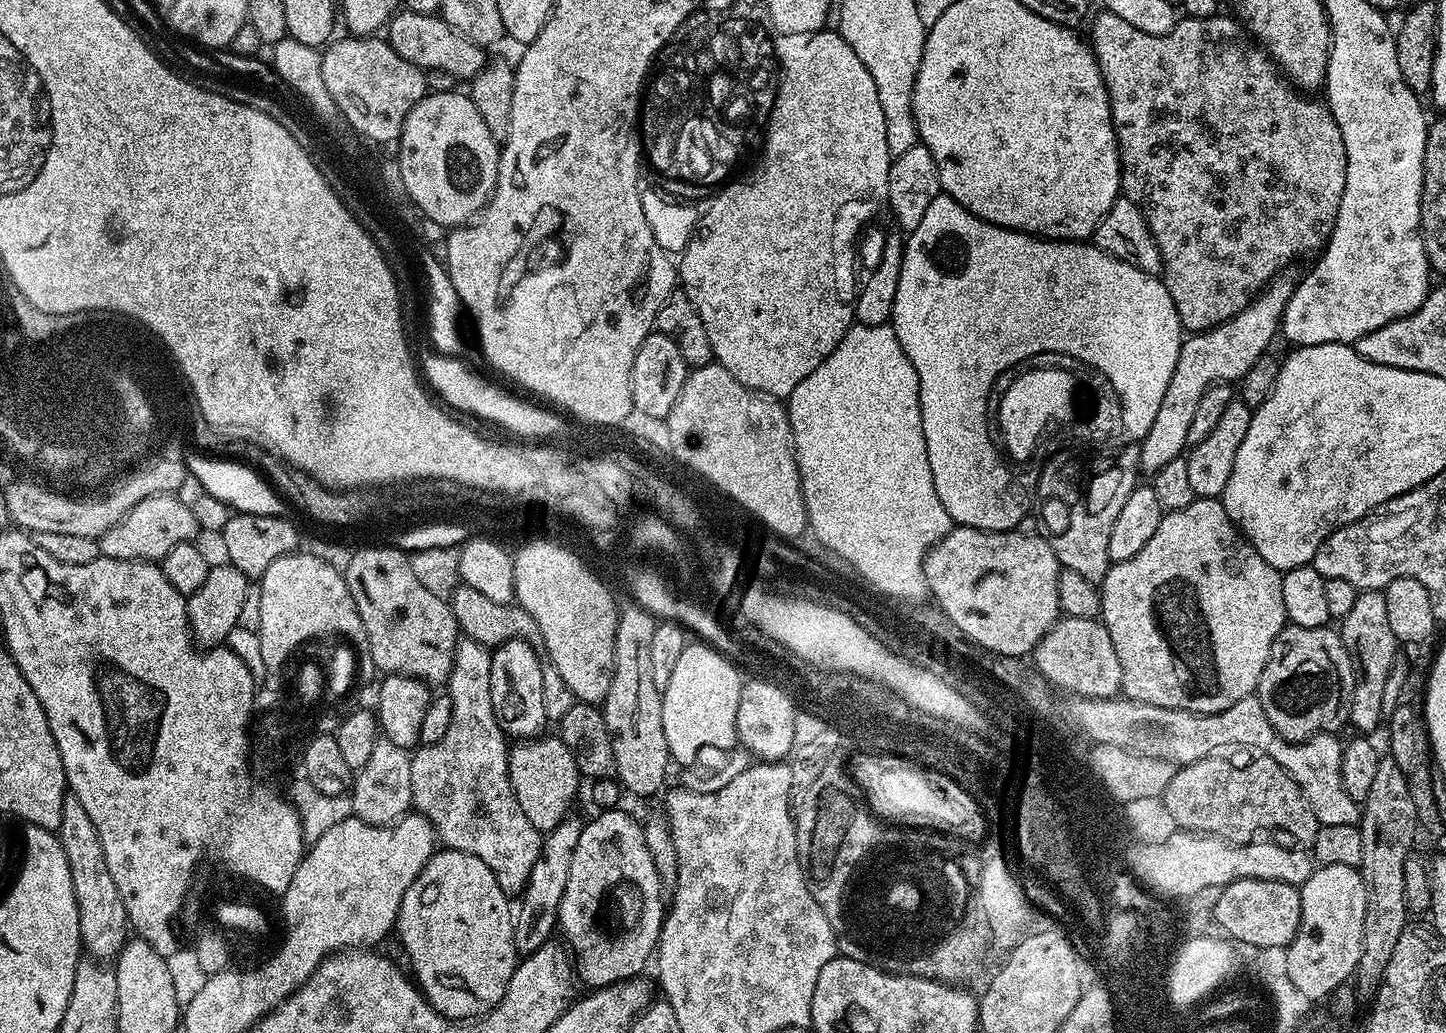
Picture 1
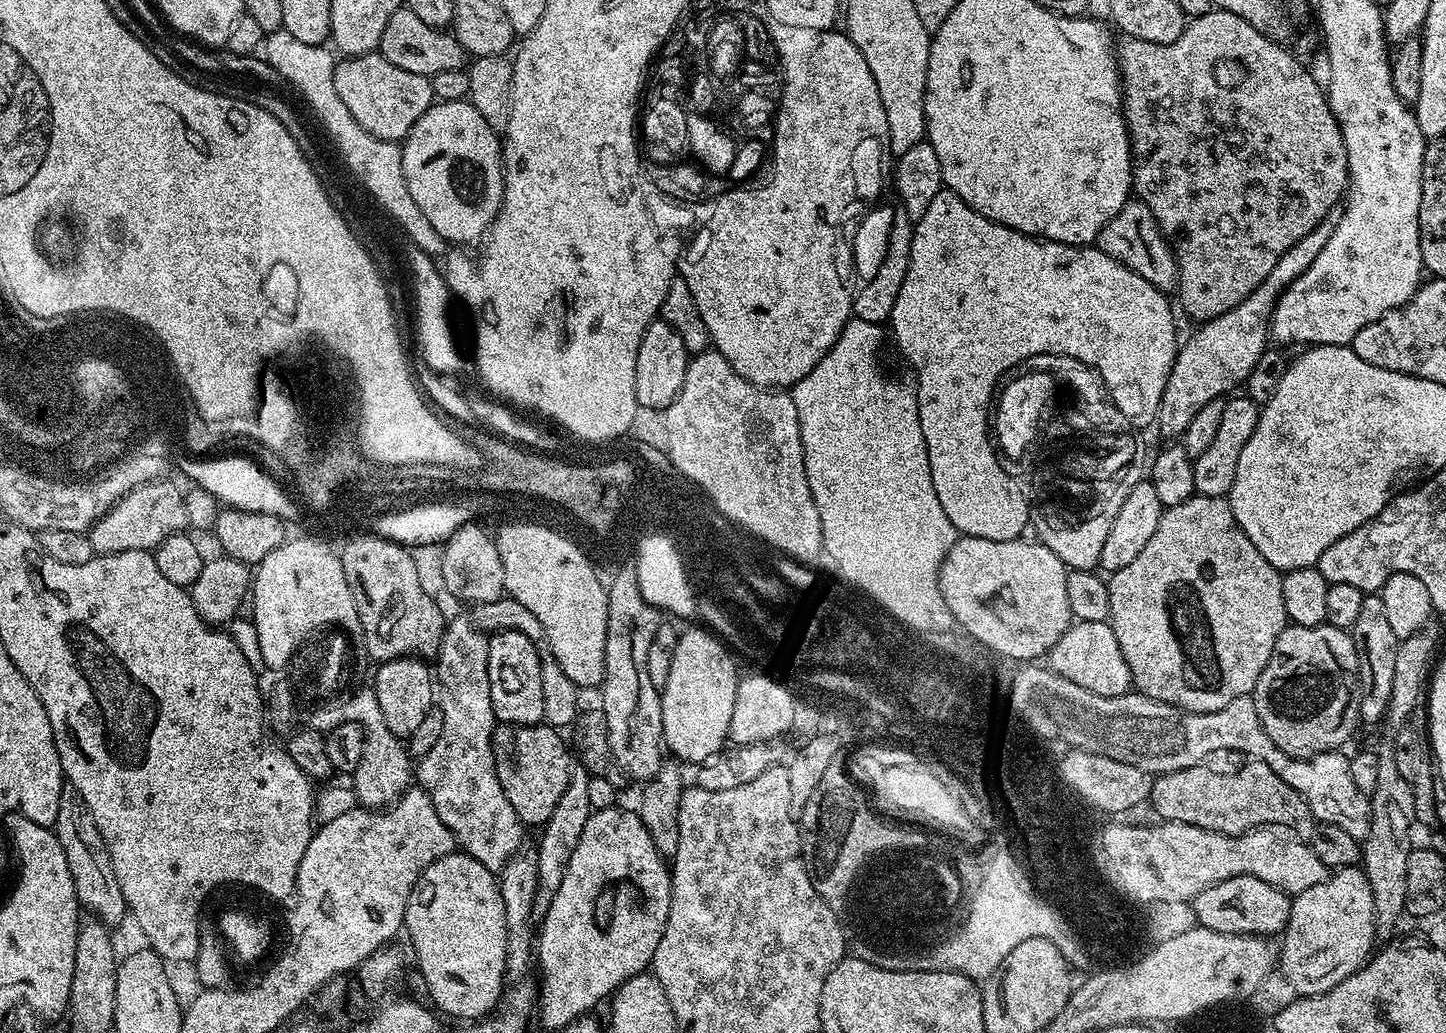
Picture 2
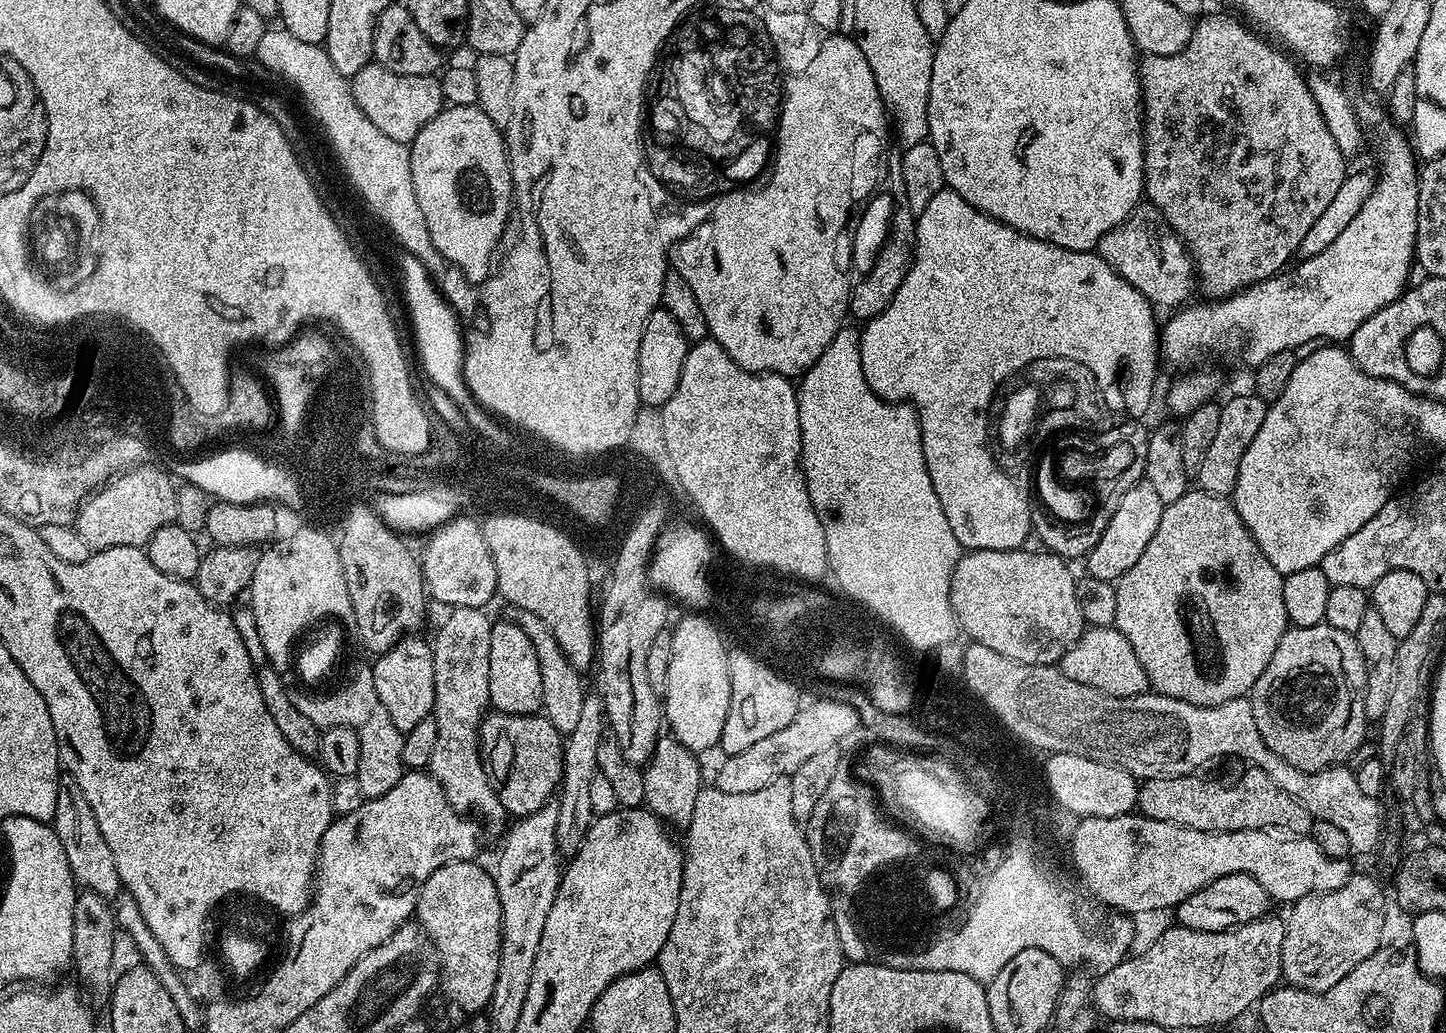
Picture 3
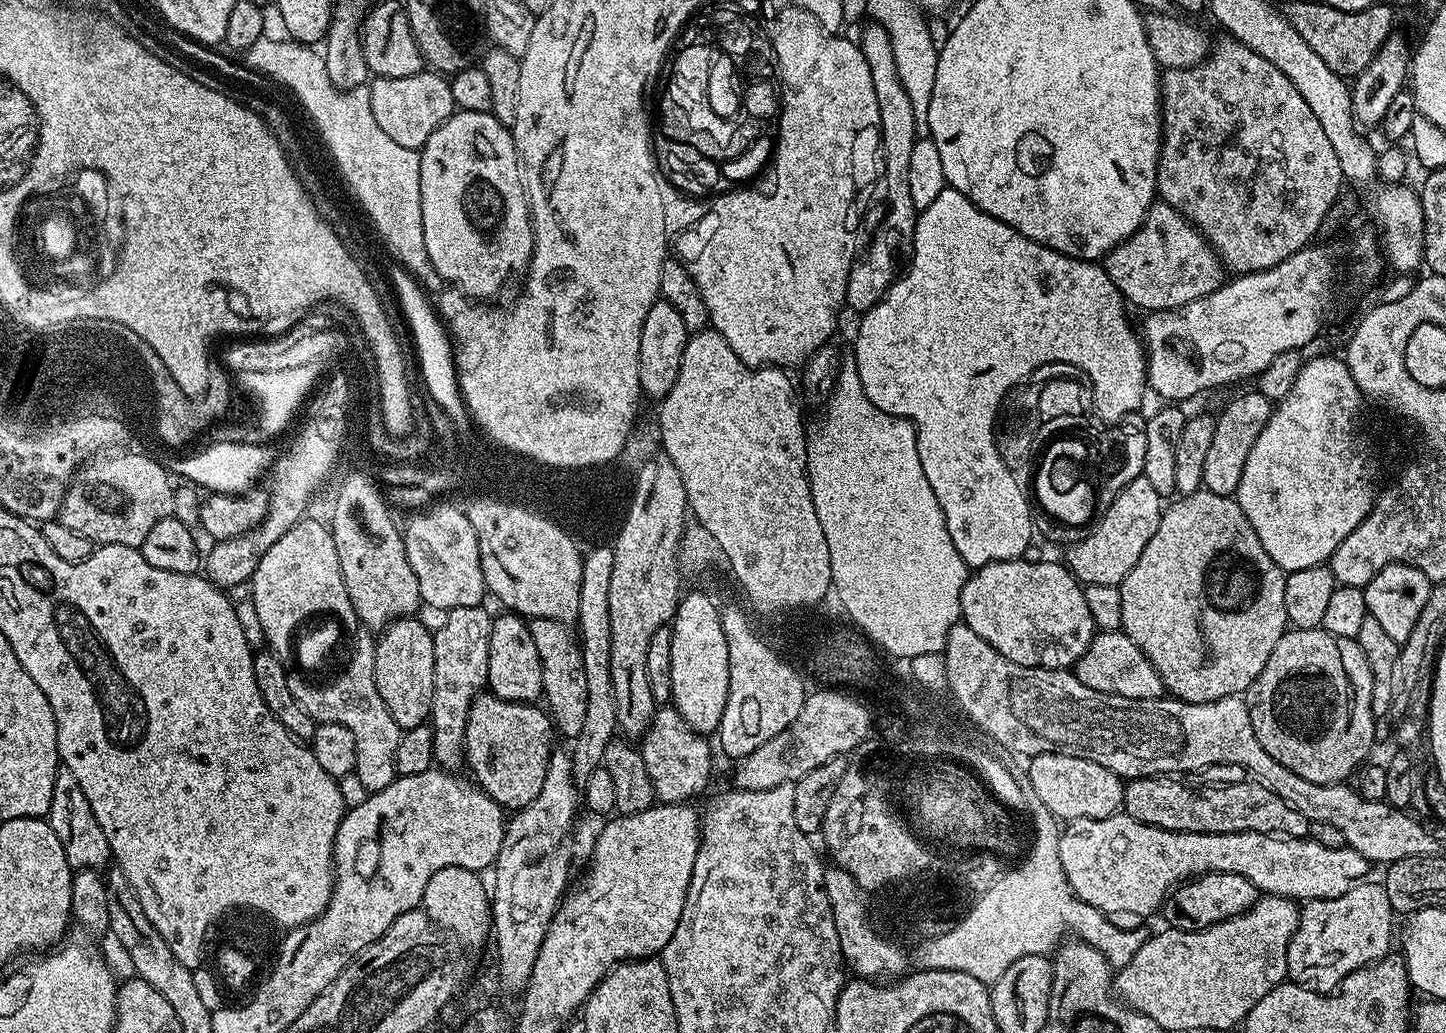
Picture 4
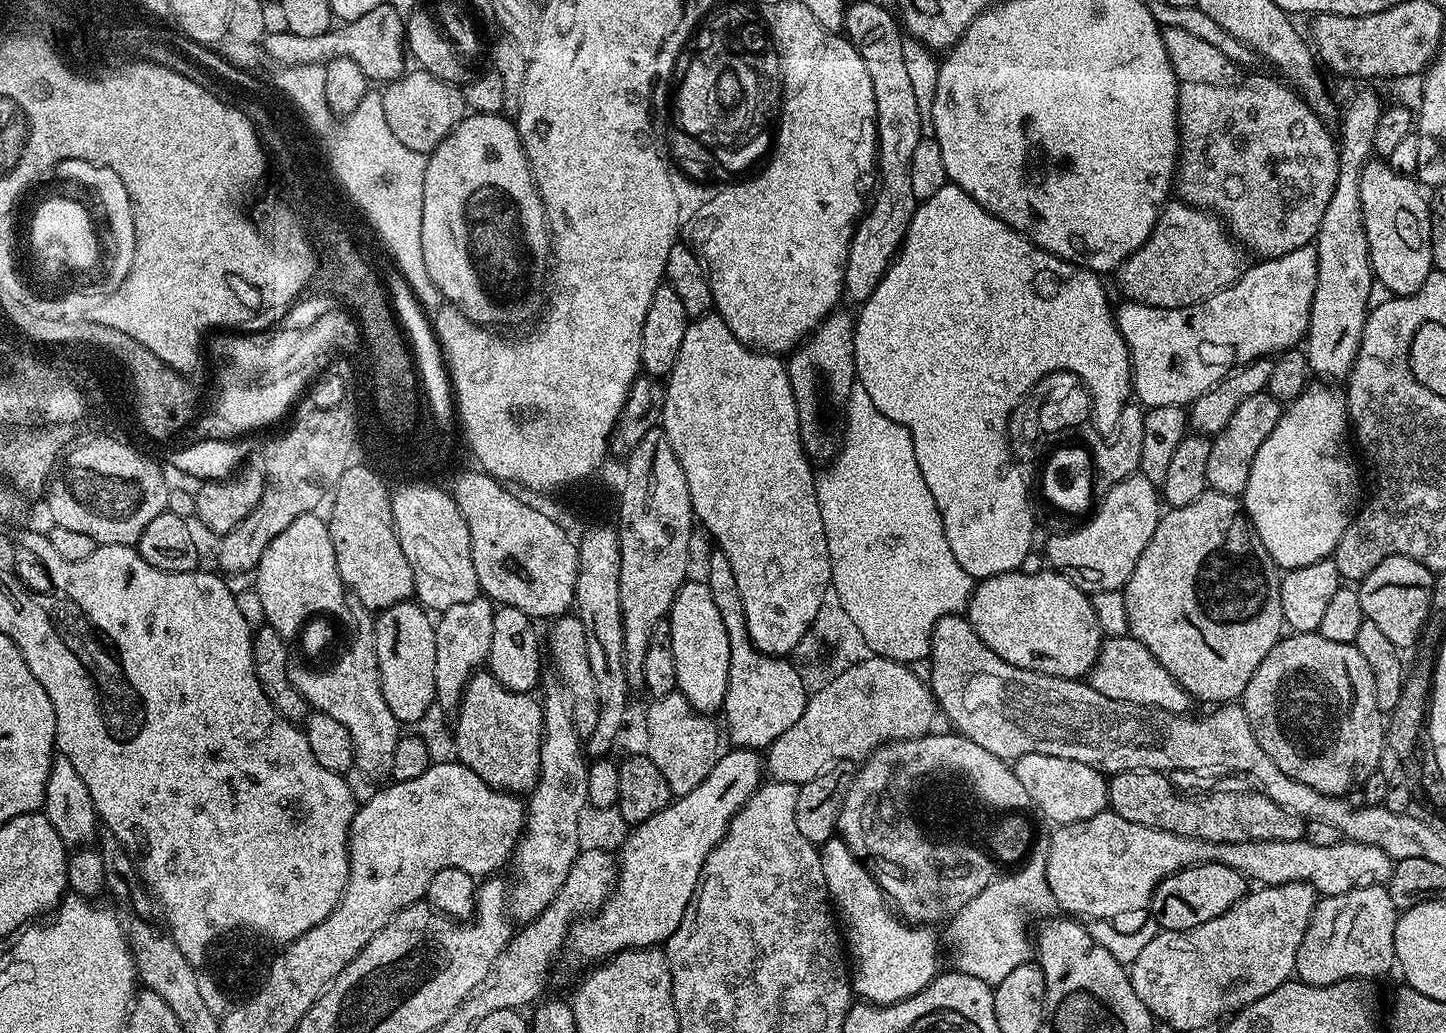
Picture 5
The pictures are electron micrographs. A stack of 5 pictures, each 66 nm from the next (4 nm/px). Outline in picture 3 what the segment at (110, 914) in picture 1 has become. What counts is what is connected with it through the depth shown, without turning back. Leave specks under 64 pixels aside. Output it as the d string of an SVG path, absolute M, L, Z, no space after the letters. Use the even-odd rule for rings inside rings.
M70 775L60 777L58 803L54 805L50 823L58 834L58 842L62 842L62 850L66 850L66 862L70 862L70 870L77 885L81 889L98 893L109 902L115 901L122 891L122 885L118 878L118 866L114 866L114 854L106 838L102 838L102 830L98 830L98 818L94 818L90 802L86 802L82 790L78 790L78 782L74 782Z

